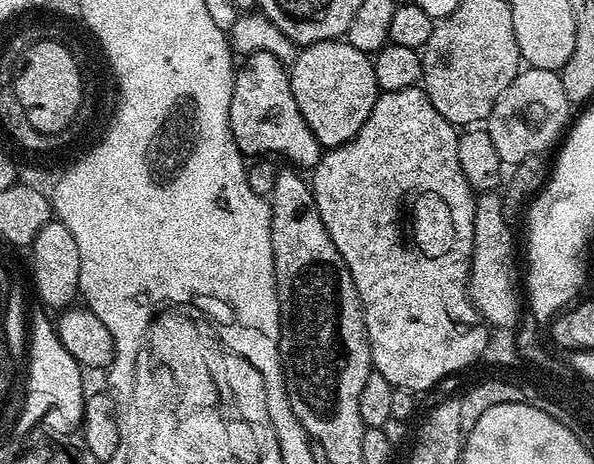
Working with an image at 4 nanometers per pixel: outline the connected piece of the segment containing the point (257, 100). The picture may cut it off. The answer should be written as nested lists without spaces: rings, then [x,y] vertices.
[[[264,51],[249,54],[245,61],[235,72],[232,103],[229,104],[233,141],[243,156],[262,157],[270,155],[266,153],[279,153],[291,161],[287,161],[291,166],[302,171],[312,171],[324,150],[316,135],[312,135],[308,123],[304,123],[300,107],[296,107],[296,95],[292,95],[287,66]]]

